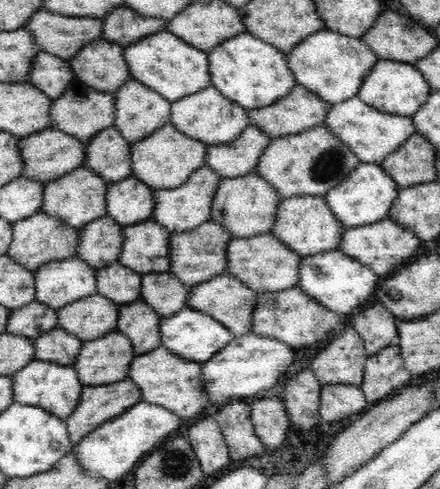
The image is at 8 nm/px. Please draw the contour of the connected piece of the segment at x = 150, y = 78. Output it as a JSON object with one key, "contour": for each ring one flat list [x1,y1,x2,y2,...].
{"contour":[[168,30,152,33,134,45,124,46,124,57,132,80,140,81,170,103,212,86,208,74,208,53,187,45]]}

